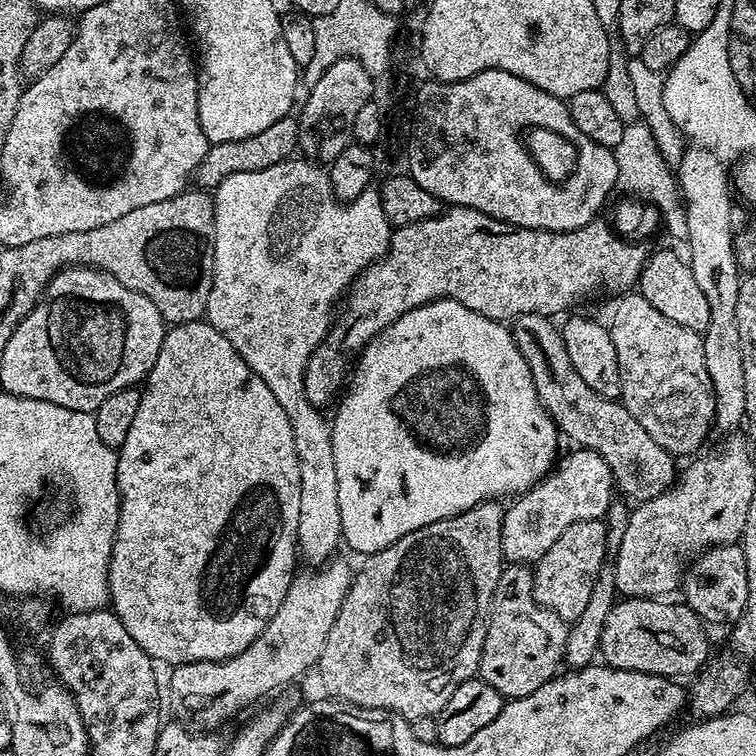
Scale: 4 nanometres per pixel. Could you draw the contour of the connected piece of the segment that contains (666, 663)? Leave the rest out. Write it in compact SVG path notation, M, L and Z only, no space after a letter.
M653 597L619 599L602 628L599 653L603 661L611 668L669 678L691 677L701 670L710 656L707 627L687 603L668 602Z

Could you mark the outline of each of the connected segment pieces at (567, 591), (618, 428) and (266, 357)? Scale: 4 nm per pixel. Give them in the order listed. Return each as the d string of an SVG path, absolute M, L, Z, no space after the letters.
M604 520L574 522L574 526L566 526L566 530L562 530L558 542L554 542L554 546L550 546L550 550L546 550L532 568L532 596L540 608L550 610L569 622L586 610L590 590L594 590L598 570L604 561L607 537L608 526Z
M522 314L517 320L511 321L510 331L514 342L518 346L518 350L522 354L522 358L526 358L526 366L530 366L530 374L534 378L534 388L538 394L538 398L542 402L542 406L548 412L548 416L556 423L556 431L561 437L564 436L568 440L573 440L573 445L589 448L594 450L606 462L606 466L610 466L612 478L617 489L620 488L625 492L623 495L632 502L643 502L650 498L658 498L658 494L662 494L667 488L673 487L678 479L677 461L674 459L671 452L667 452L662 446L658 446L658 442L654 442L654 438L650 438L650 434L646 434L646 429L642 427L642 422L638 422L638 418L634 418L634 414L630 414L630 410L626 410L626 406L620 400L611 400L610 398L602 398L602 394L594 394L594 390L590 390L590 386L586 386L586 382L582 382L578 370L570 362L570 354L566 354L566 342L562 338L560 328L555 319L543 316L542 314Z
M307 158L296 159L283 160L266 170L230 174L230 178L226 178L226 182L222 182L214 190L212 196L214 226L212 227L212 241L210 244L210 253L212 252L212 257L210 257L212 289L208 299L206 319L208 323L214 326L214 330L218 330L218 334L222 334L222 338L226 338L226 342L230 342L230 346L234 346L234 350L238 350L238 354L244 359L246 366L250 366L250 370L254 370L254 374L258 374L258 378L262 378L262 382L266 382L266 386L270 386L274 398L278 398L278 406L282 406L282 410L286 410L286 418L290 418L290 430L294 430L294 450L298 453L298 478L302 478L302 502L298 505L298 534L296 535L298 556L301 561L309 560L312 563L309 565L320 566L333 559L336 554L334 553L336 547L341 547L344 531L342 530L342 510L338 510L338 470L334 466L332 425L326 419L326 416L324 420L325 413L321 409L315 408L310 402L310 398L306 398L304 371L308 365L308 359L312 357L317 346L323 342L328 329L334 323L334 309L341 303L345 293L351 289L356 277L388 253L388 248L392 244L394 229L380 205L379 191L363 192L347 202L337 200L336 195L332 193L328 173L323 167Z

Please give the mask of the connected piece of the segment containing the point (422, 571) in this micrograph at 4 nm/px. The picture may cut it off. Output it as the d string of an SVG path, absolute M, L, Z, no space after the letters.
M483 500L470 510L459 512L438 522L430 522L430 526L422 526L386 546L382 550L365 555L364 565L355 569L352 578L352 587L349 588L342 606L338 610L338 618L334 626L330 626L330 634L326 638L326 646L322 646L318 673L320 672L320 684L325 688L327 695L334 700L343 700L345 704L353 704L359 708L373 708L374 710L386 710L404 717L407 721L423 716L439 716L440 711L450 702L454 690L462 686L462 682L473 679L480 671L480 659L482 658L482 646L486 642L486 626L490 614L490 602L494 598L494 590L498 586L498 578L506 567L506 561L502 554L502 522L506 508L503 503L496 500Z

